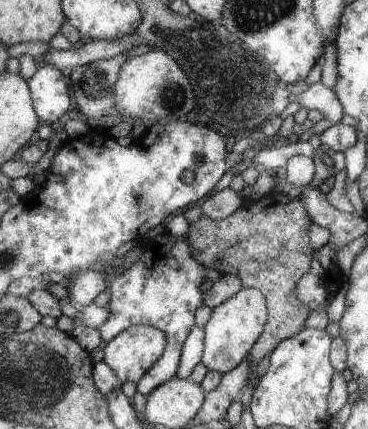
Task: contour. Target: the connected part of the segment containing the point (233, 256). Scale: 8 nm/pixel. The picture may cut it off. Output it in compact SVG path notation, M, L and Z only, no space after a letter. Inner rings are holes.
M277 192L265 194L263 199L254 202L247 201L227 219L213 221L205 217L190 223L187 241L193 247L195 259L205 268L216 270L219 275L236 275L243 287L259 289L267 300L268 323L248 356L251 365L248 387L258 386L261 379L257 373L259 365L282 342L304 331L312 314L311 307L307 307L297 295L297 283L309 275L313 254L318 252L311 247L309 237L313 223L315 221L301 199Z

